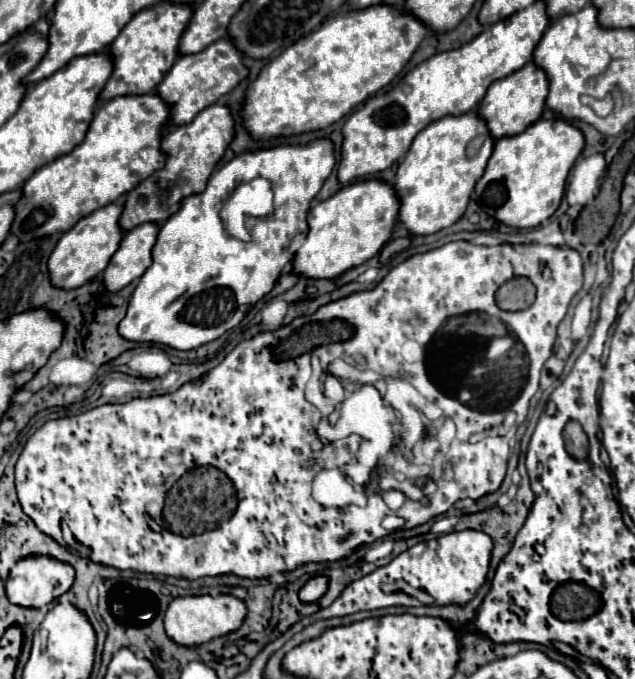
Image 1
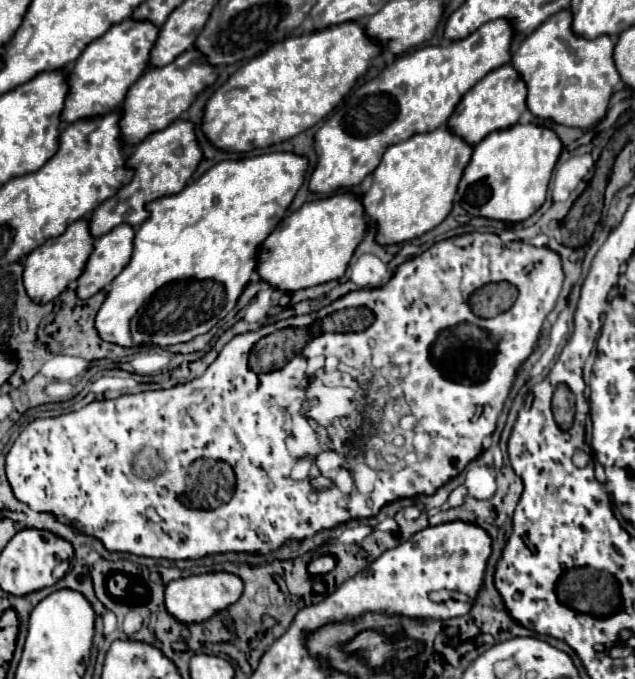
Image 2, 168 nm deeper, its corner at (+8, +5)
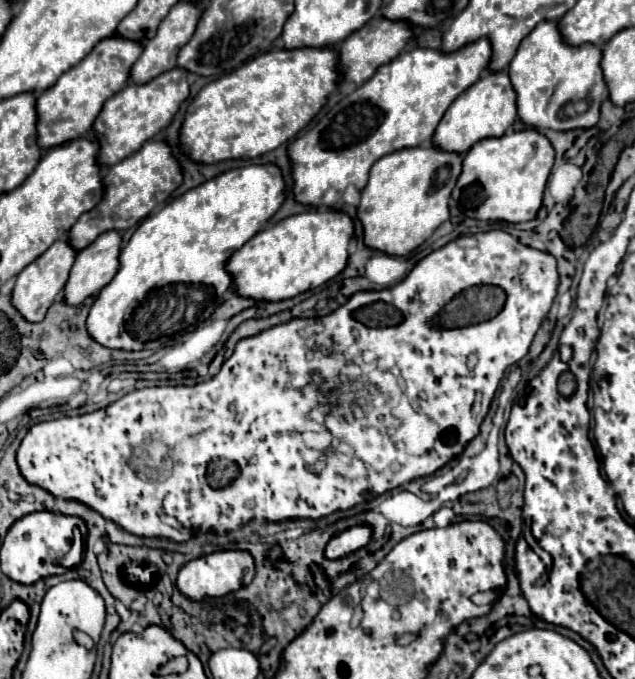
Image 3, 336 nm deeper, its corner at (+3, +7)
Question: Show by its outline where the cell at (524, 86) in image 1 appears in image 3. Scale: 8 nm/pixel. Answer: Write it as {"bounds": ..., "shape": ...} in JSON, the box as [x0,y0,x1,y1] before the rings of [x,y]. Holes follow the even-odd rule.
{"bounds":[433,71,517,153],"shape":[[[485,71],[477,83],[473,83],[465,93],[461,93],[451,103],[433,135],[433,145],[445,151],[467,153],[481,139],[501,137],[515,123],[515,119],[517,93],[511,85],[507,71]]]}

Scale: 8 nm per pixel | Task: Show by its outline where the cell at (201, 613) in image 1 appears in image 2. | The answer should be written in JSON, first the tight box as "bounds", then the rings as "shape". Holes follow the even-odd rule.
{"bounds":[166,571,242,623],"shape":[[[214,571],[214,573],[202,573],[202,575],[190,575],[184,579],[170,581],[166,585],[166,609],[170,615],[174,615],[182,623],[194,623],[204,621],[212,617],[216,611],[226,609],[228,605],[236,603],[242,595],[242,579],[226,573],[226,571]]]}

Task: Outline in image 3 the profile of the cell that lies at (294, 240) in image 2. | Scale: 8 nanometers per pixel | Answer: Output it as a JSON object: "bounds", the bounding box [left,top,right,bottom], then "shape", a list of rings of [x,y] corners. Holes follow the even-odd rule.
{"bounds":[227,209,355,301],"shape":[[[317,209],[291,215],[259,231],[227,261],[227,271],[233,275],[235,291],[243,297],[281,301],[331,281],[347,265],[347,247],[353,237],[353,229],[355,223],[347,213],[337,209]]]}

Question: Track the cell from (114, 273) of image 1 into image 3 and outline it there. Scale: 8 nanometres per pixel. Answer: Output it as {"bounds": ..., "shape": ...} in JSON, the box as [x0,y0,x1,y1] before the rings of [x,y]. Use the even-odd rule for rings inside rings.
{"bounds":[65,233,121,305],"shape":[[[101,233],[93,245],[77,253],[75,265],[65,285],[65,301],[79,305],[91,295],[97,295],[117,273],[117,257],[121,253],[121,233]]]}

